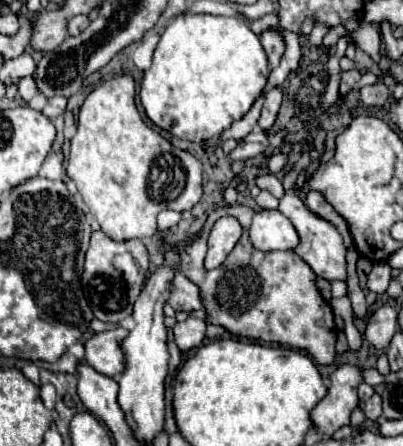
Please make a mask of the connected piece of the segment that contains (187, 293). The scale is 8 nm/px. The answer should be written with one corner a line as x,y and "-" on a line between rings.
180,270
174,272
172,292
170,292
168,304
174,310
186,310
186,312
192,312
192,310
200,310
202,308
198,286
194,282
190,282

